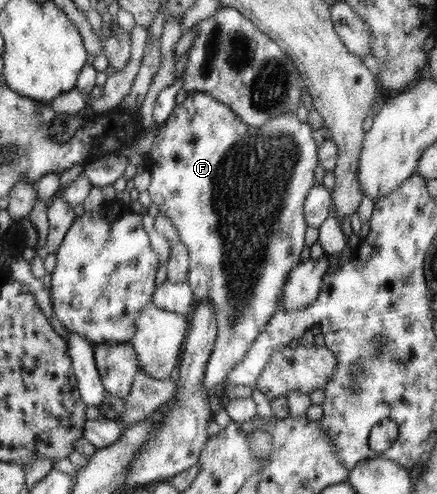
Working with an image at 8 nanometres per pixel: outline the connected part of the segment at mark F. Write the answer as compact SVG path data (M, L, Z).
M192 91L186 99L177 105L168 117L158 128L155 134L151 151L147 154L146 167L151 173L151 182L146 190L152 204L159 207L159 213L169 216L175 224L177 231L181 234L181 243L188 248L191 256L191 268L188 270L187 282L191 286L194 298L199 301L209 301L216 309L216 317L219 319L219 332L215 343L212 357L209 358L207 370L205 372L205 390L211 390L213 386L227 382L228 374L248 356L249 350L255 344L259 334L263 332L264 326L268 324L272 316L279 310L281 298L283 298L284 288L292 271L301 265L299 254L305 248L305 230L308 222L304 216L304 204L309 192L314 188L315 168L317 168L317 138L309 123L300 122L295 112L286 112L277 118L268 120L263 126L249 126L240 120L240 117L218 99L204 92Z

